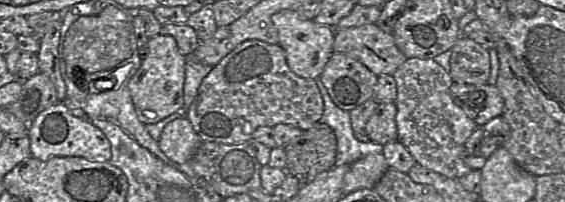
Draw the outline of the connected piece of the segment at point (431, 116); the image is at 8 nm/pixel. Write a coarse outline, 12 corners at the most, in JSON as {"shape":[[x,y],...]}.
{"shape":[[433,58],[393,73],[398,141],[417,164],[459,179],[478,127]]}

